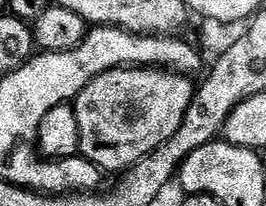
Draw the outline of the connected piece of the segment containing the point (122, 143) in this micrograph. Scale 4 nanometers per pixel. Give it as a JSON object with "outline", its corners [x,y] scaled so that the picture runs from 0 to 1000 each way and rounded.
{"outline":[[[492,316],[436,325],[421,345],[402,345],[368,374],[353,374],[353,393],[338,393],[338,413],[323,413],[323,432],[308,432],[308,451],[289,461],[278,485],[286,563],[293,568],[293,597],[301,607],[297,748],[312,757],[312,767],[335,772],[357,811],[376,816],[380,835],[477,835],[504,796],[526,791],[556,752],[575,752],[609,699],[624,684],[639,684],[639,665],[654,665],[654,646],[669,646],[669,626],[684,607],[684,587],[699,568],[699,549],[722,505],[722,471],[729,456],[729,403],[722,398],[726,388],[711,379],[711,369],[680,364],[673,345],[635,345],[613,325],[504,325]]]}

